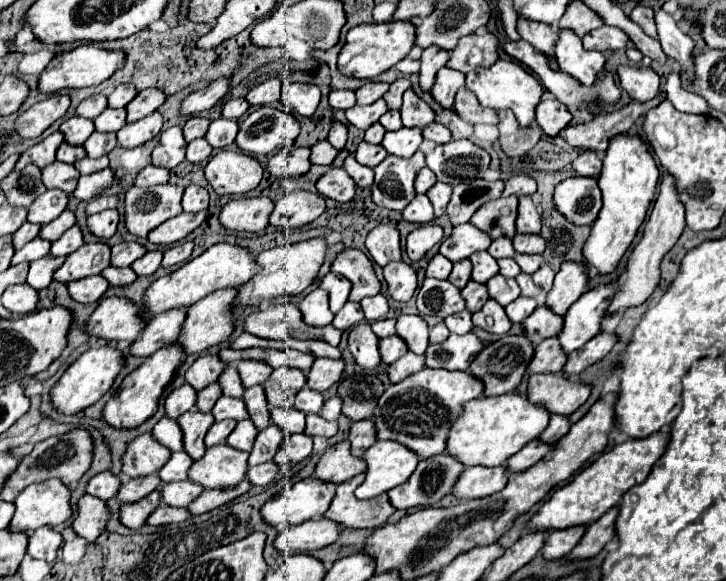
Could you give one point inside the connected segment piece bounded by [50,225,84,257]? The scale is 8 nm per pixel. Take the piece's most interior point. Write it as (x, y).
(72, 239)

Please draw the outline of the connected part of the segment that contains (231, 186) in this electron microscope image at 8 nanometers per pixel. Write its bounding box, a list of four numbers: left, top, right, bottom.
[204,149,264,195]

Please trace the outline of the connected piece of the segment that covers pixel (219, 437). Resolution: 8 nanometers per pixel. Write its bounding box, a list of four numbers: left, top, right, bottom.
[206,419,238,447]

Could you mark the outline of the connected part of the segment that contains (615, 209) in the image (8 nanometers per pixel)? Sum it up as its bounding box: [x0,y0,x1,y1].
[584,133,658,273]

